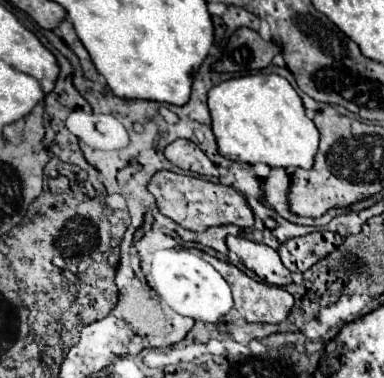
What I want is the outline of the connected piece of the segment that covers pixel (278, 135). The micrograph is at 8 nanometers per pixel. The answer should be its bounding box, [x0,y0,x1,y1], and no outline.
[208,74,320,168]

